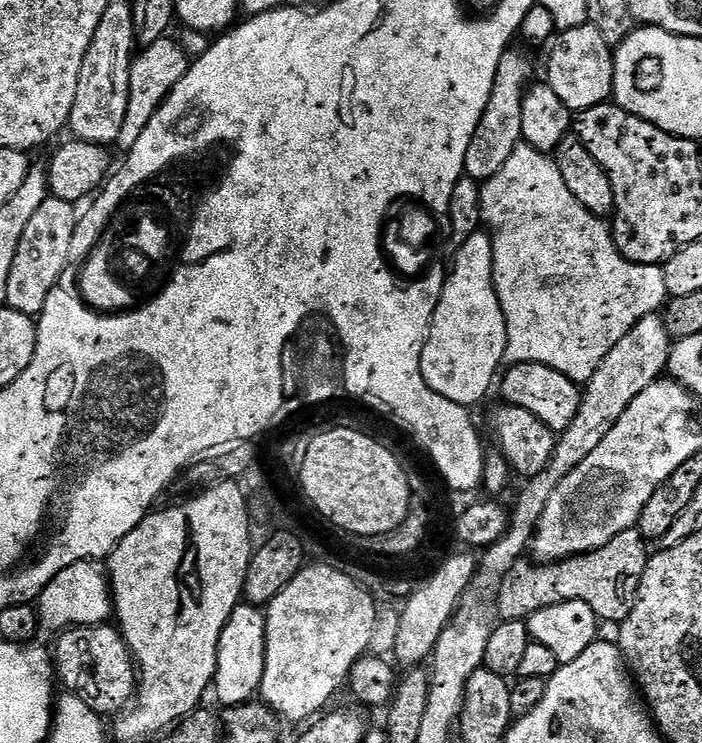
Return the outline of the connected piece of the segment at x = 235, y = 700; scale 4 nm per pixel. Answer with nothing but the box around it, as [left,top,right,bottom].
[213,602,265,707]

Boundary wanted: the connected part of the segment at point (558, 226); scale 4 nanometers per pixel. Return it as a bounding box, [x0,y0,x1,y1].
[480,142,669,386]

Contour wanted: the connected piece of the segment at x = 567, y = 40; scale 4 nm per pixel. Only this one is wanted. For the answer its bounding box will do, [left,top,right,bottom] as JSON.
[546,23,614,114]

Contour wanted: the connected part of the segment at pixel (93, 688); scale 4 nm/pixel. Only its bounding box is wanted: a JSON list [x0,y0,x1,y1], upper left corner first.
[56,623,134,714]

